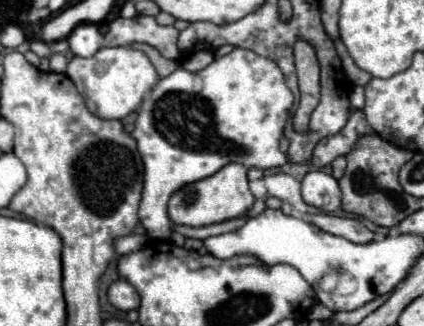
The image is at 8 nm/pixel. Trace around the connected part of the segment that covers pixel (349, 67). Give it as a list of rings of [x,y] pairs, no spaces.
[[[337,39],[335,41],[335,49],[337,49],[337,53],[339,53],[339,57],[341,57],[341,63],[343,63],[343,71],[345,71],[345,75],[347,75],[347,79],[353,83],[353,85],[367,85],[369,83],[369,79],[371,79],[371,75],[365,71],[361,71],[355,63],[353,63],[353,59],[349,57],[349,53],[347,53],[347,49],[345,49],[345,45]]]

